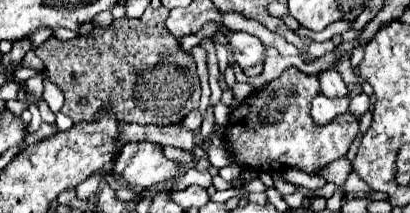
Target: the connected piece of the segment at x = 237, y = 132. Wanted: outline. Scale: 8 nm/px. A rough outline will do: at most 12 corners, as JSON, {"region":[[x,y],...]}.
{"region":[[286,68],[230,112],[236,164],[310,176],[358,134],[349,113],[314,126],[318,74]]}

